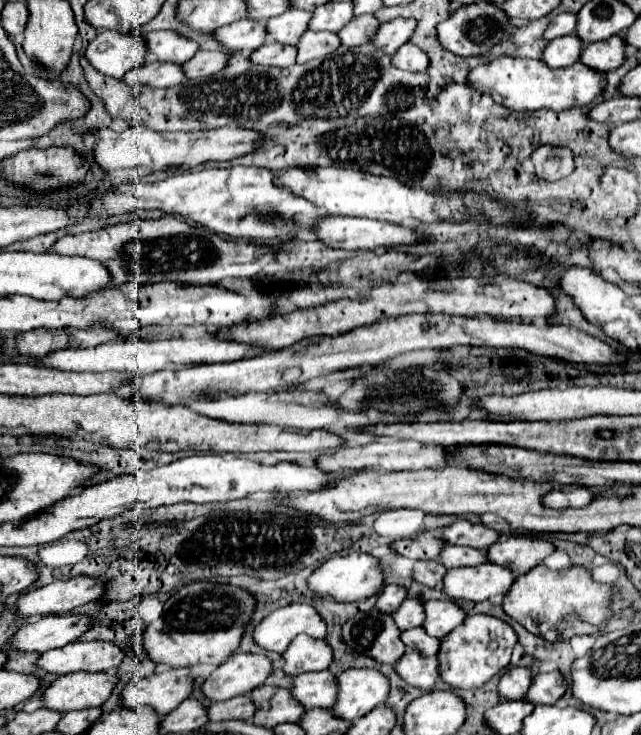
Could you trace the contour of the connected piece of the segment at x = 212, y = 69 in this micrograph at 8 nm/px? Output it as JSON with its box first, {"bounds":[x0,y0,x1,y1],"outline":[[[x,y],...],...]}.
{"bounds":[182,50,228,78],"outline":[[[200,50],[192,60],[184,62],[182,66],[188,78],[202,78],[208,74],[216,74],[216,70],[224,70],[224,66],[228,66],[228,52]]]}

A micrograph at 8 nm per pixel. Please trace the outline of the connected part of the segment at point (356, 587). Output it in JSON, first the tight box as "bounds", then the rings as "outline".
{"bounds":[308,552,384,602],"outline":[[[350,552],[348,556],[332,556],[308,580],[310,590],[318,594],[328,594],[338,602],[356,602],[376,596],[382,590],[382,584],[384,574],[380,568],[380,560],[376,560],[370,554],[358,554],[358,552]]]}

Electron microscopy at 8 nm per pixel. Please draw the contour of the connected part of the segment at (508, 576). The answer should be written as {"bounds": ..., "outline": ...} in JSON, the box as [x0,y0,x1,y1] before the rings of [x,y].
{"bounds":[442,562,516,602],"outline":[[[488,562],[484,566],[448,570],[442,590],[452,600],[482,602],[506,594],[514,580],[516,576],[512,576],[512,570]]]}

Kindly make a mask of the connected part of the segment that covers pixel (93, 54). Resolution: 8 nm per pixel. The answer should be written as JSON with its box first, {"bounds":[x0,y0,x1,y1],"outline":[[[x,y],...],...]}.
{"bounds":[86,30,148,78],"outline":[[[104,30],[96,40],[90,42],[86,58],[92,66],[112,78],[124,78],[128,70],[144,64],[148,56],[148,46],[134,34],[120,34],[116,30]]]}

